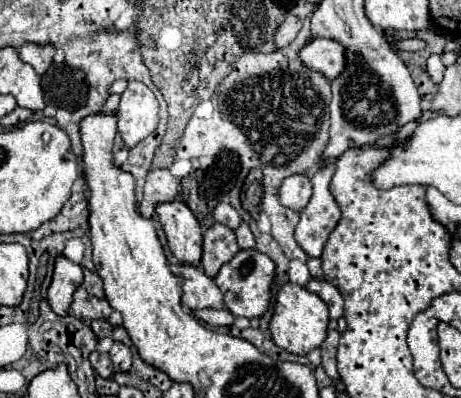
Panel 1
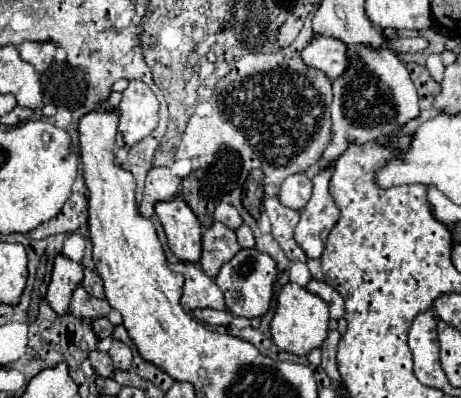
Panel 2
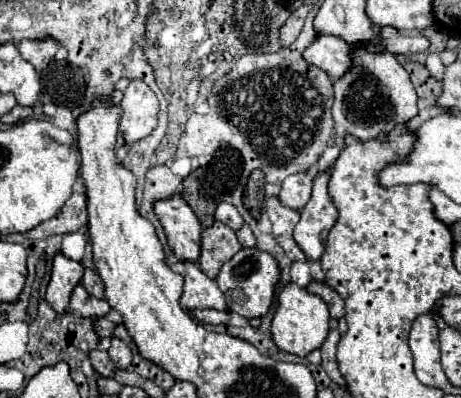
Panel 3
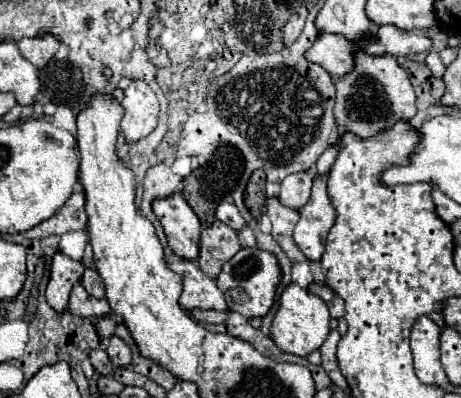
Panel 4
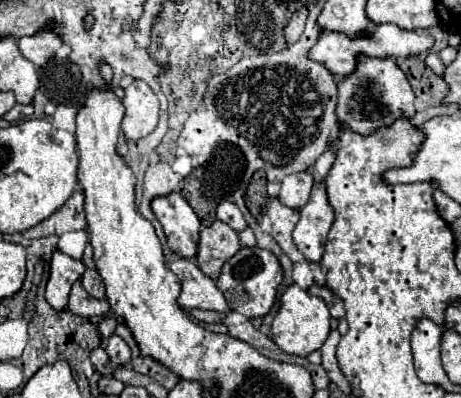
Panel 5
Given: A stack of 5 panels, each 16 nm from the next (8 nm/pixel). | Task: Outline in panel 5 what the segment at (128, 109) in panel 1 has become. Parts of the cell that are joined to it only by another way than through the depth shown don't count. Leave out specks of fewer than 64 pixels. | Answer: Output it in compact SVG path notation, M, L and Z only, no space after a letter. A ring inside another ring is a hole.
M134 80L126 88L124 96L124 120L122 132L128 140L138 140L148 136L158 124L158 98L144 80Z

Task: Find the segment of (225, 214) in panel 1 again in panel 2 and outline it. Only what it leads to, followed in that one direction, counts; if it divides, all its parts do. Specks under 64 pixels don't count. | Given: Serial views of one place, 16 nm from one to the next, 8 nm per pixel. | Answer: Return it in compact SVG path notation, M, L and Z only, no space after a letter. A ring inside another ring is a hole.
M220 202L220 204L216 206L214 220L226 224L226 226L232 228L232 230L238 230L238 228L242 226L242 218L240 218L238 210L236 210L232 204L228 204L228 202Z

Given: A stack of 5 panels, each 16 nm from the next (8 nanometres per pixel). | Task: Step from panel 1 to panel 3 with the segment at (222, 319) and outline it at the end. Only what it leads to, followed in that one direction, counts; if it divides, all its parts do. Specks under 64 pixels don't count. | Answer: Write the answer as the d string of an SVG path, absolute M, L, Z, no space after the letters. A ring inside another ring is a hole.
M192 310L192 316L206 324L226 324L230 318L228 312L218 312L218 310Z

